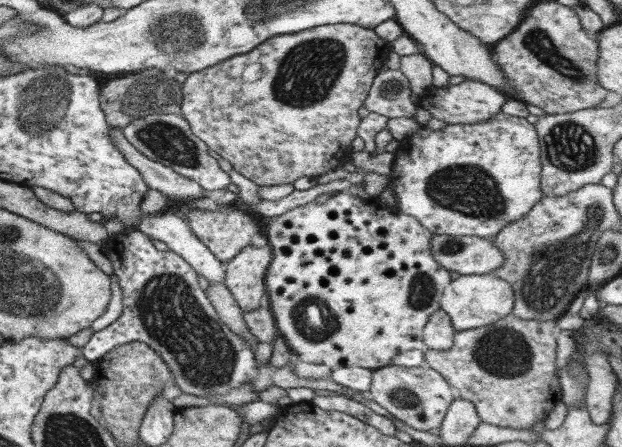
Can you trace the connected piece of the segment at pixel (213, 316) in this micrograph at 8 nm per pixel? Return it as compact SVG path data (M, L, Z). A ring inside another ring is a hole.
M124 228L124 230L120 231L119 233L108 237L104 242L102 242L101 247L112 266L111 274L114 274L114 278L118 280L118 286L120 287L120 292L122 292L122 308L120 315L118 316L118 318L116 318L116 320L114 320L105 328L93 332L90 335L90 339L88 340L88 342L83 344L82 355L84 356L84 359L86 359L86 361L96 362L102 360L104 356L110 353L110 351L114 350L116 346L122 346L126 343L137 341L147 344L147 346L150 347L150 349L154 351L154 353L156 353L156 355L158 355L160 359L162 359L162 362L165 362L166 367L168 367L168 371L171 373L171 379L173 380L172 384L177 386L179 390L181 390L181 392L183 392L184 394L193 394L194 396L207 396L207 394L228 394L228 392L230 392L233 388L238 388L241 385L244 385L244 383L250 383L250 385L252 385L251 388L253 388L253 390L258 393L262 392L262 390L266 390L266 388L271 386L283 388L284 390L286 390L287 388L312 388L314 390L328 390L328 392L339 392L340 394L346 395L355 393L349 388L338 386L338 384L336 384L336 382L333 382L331 379L310 380L310 378L308 378L308 380L304 380L304 378L296 378L296 374L294 374L294 372L292 372L292 370L290 370L288 366L282 366L282 368L272 368L272 366L268 364L268 360L264 361L264 364L256 364L256 361L254 361L254 353L252 352L252 350L250 350L250 346L248 346L248 343L244 342L242 338L238 338L238 335L235 335L226 325L224 325L222 323L222 320L220 320L220 317L216 314L216 311L213 309L211 302L205 297L203 290L201 290L200 286L198 285L198 281L196 281L195 270L189 264L186 264L186 261L181 256L174 254L172 251L156 250L156 248L152 245L151 240L145 234L142 234L142 232L140 232L138 229Z

